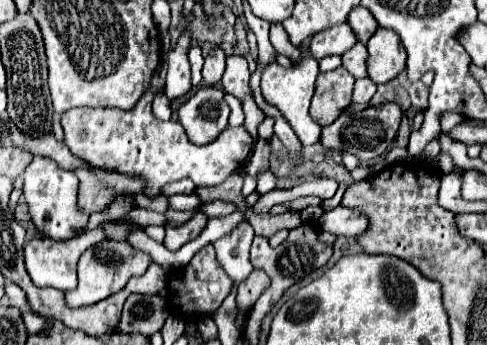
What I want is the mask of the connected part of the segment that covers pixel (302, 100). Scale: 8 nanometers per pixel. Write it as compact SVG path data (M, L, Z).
M300 47L300 51L302 51L302 57L300 57L298 63L292 63L292 67L282 67L278 63L268 65L262 71L260 89L262 89L262 97L266 99L266 103L274 105L282 113L282 117L288 121L288 125L292 125L292 131L296 133L300 143L302 145L312 145L320 139L320 129L322 129L308 115L310 99L312 99L312 93L314 93L314 83L316 83L316 77L320 73L320 69L318 69L318 61L312 57L308 47Z

